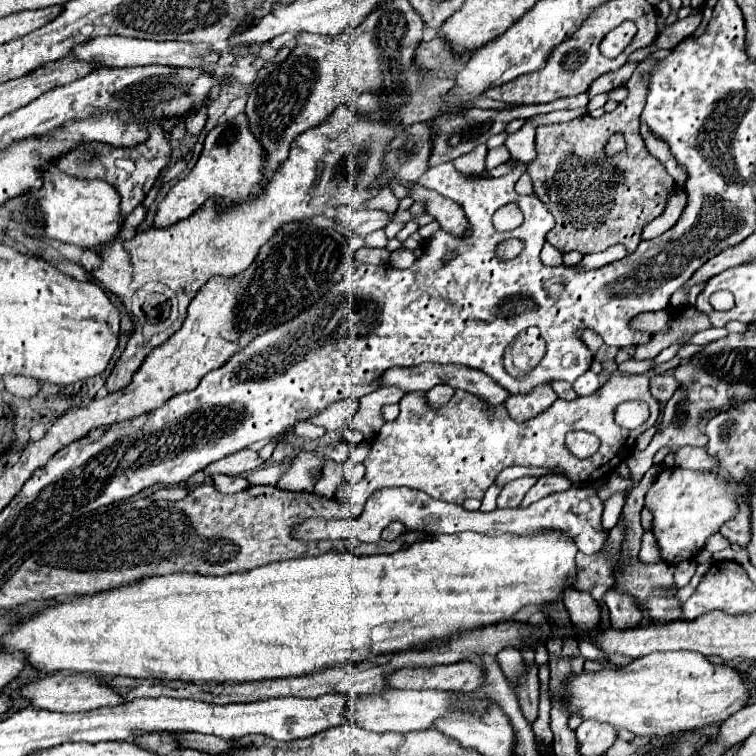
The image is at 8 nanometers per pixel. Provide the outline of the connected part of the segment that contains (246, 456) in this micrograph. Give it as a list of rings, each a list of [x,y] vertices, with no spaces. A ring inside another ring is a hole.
[[[245,448],[245,450],[225,458],[225,474],[231,474],[231,476],[247,474],[247,472],[259,468],[261,464],[263,464],[263,460],[259,458],[259,454],[255,450]]]

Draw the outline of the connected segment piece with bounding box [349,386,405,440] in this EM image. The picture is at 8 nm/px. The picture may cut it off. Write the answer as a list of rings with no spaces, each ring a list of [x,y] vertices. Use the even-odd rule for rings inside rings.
[[[389,386],[389,388],[377,388],[377,390],[373,390],[371,394],[363,396],[357,414],[349,420],[351,428],[363,432],[363,436],[365,436],[367,440],[373,438],[373,436],[381,430],[381,426],[385,424],[385,420],[383,420],[383,416],[381,416],[381,408],[383,408],[385,404],[395,404],[395,402],[399,402],[399,400],[403,398],[403,394],[405,394],[403,390]]]

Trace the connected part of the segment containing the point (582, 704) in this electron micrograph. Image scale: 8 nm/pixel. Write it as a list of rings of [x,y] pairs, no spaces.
[[[653,652],[633,660],[625,668],[613,666],[599,672],[581,672],[571,676],[565,698],[571,704],[571,714],[581,712],[583,718],[609,722],[615,728],[627,728],[637,736],[667,736],[703,728],[713,722],[725,722],[733,712],[739,712],[743,706],[747,706],[749,682],[733,666],[713,664],[705,656],[699,656],[699,652]]]

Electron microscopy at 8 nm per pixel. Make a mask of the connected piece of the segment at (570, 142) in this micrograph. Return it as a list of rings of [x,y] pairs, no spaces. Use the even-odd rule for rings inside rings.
[[[648,58],[638,64],[631,78],[627,81],[628,96],[611,114],[603,114],[601,118],[591,118],[591,116],[579,116],[573,118],[571,122],[561,122],[561,124],[545,124],[537,128],[537,158],[527,164],[527,174],[533,180],[533,192],[535,196],[545,204],[545,208],[553,214],[555,226],[547,234],[549,244],[553,244],[559,252],[581,252],[581,254],[591,254],[591,252],[603,252],[613,244],[623,244],[625,250],[631,254],[639,240],[643,226],[649,224],[653,218],[657,218],[667,202],[669,192],[673,190],[675,182],[667,174],[667,170],[647,152],[645,142],[639,134],[639,114],[641,108],[645,106],[645,96],[649,85],[649,74],[656,66],[657,60]],[[613,132],[623,132],[627,140],[627,148],[615,156],[607,158],[603,154],[603,144]]]

